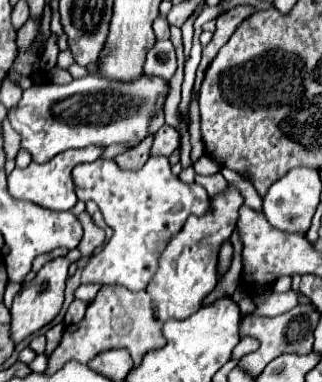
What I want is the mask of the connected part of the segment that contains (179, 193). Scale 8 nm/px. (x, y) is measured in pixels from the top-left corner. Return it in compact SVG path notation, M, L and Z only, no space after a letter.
M150 157L146 165L138 171L124 171L118 167L114 159L96 159L92 163L80 163L72 171L72 181L76 187L76 195L82 201L94 201L102 215L106 225L114 231L110 241L102 247L98 255L92 255L88 265L82 269L82 283L96 283L96 285L124 285L130 291L142 291L152 275L158 269L158 259L168 241L180 233L182 223L190 215L206 215L210 211L210 197L206 189L198 183L186 185L182 183L172 171L168 157Z

